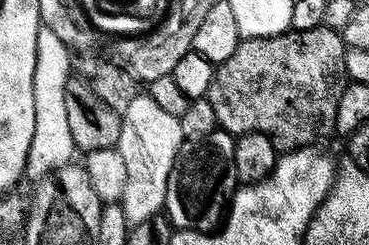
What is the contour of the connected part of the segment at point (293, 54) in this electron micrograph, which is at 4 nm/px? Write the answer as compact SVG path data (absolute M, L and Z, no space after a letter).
M325 26L315 30L299 30L279 38L247 38L236 48L232 60L217 67L208 99L215 109L218 126L233 136L263 134L274 141L280 152L317 147L335 137L337 112L342 94L348 87L346 54L343 35Z

